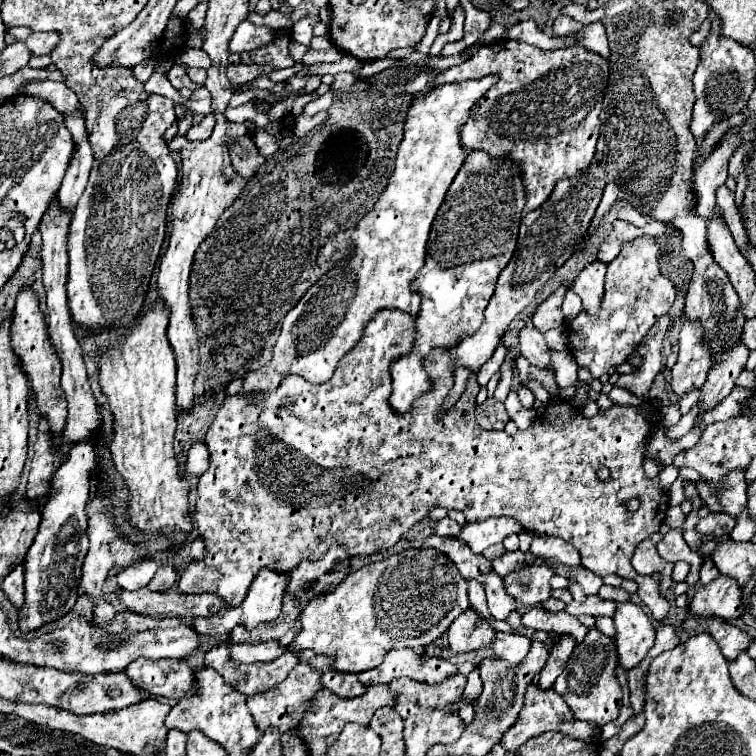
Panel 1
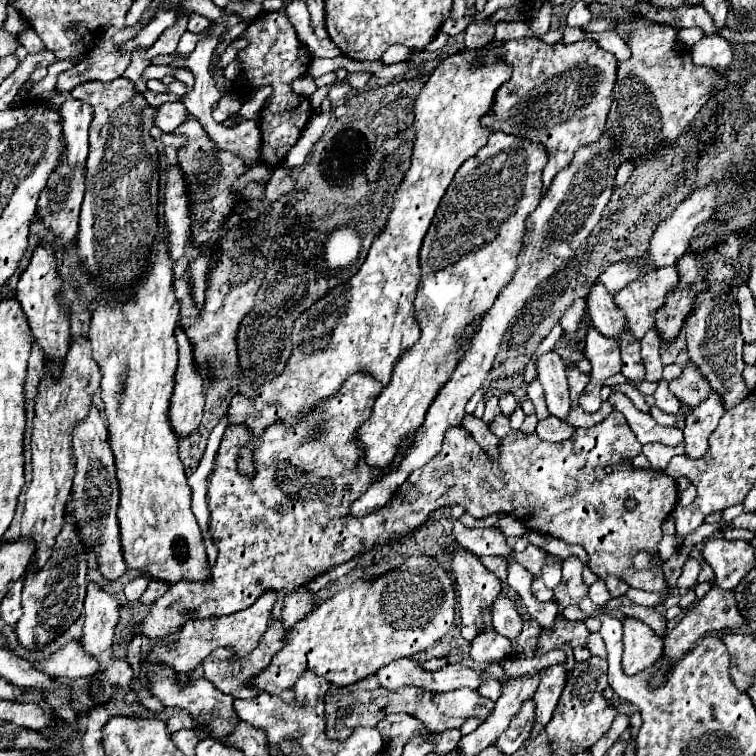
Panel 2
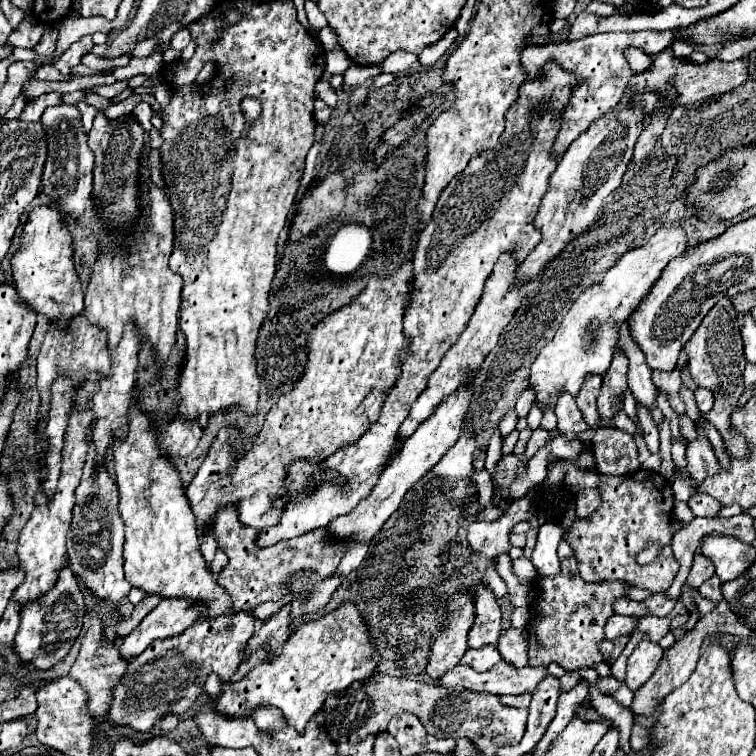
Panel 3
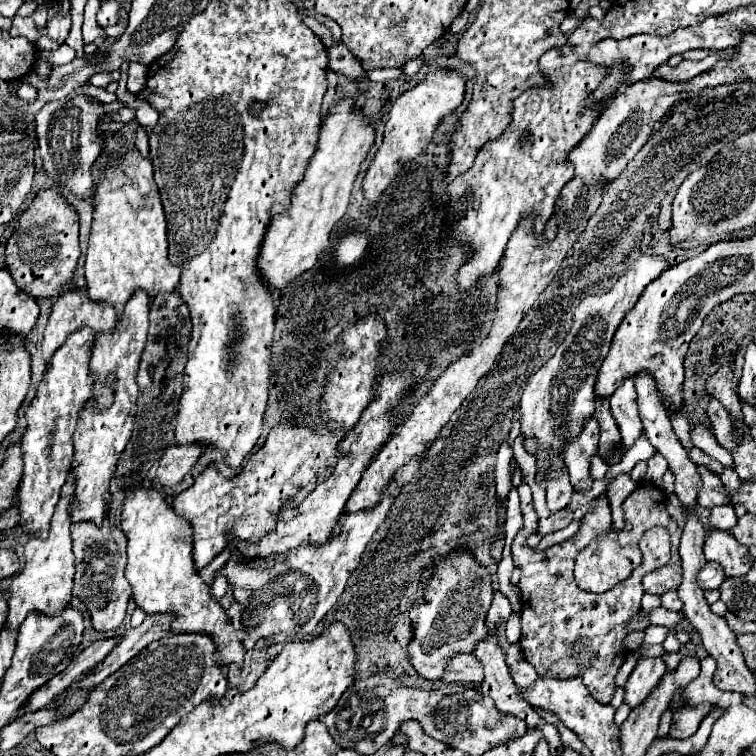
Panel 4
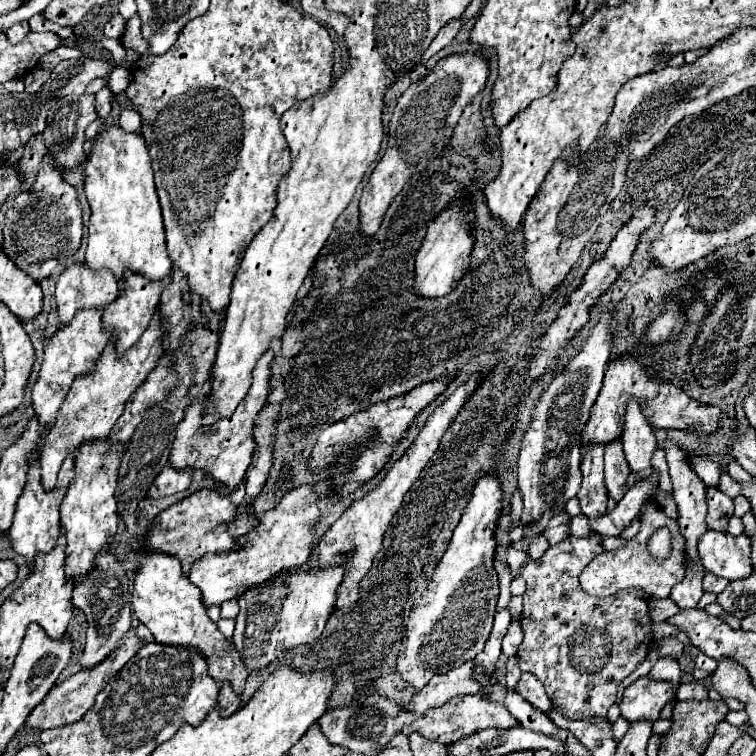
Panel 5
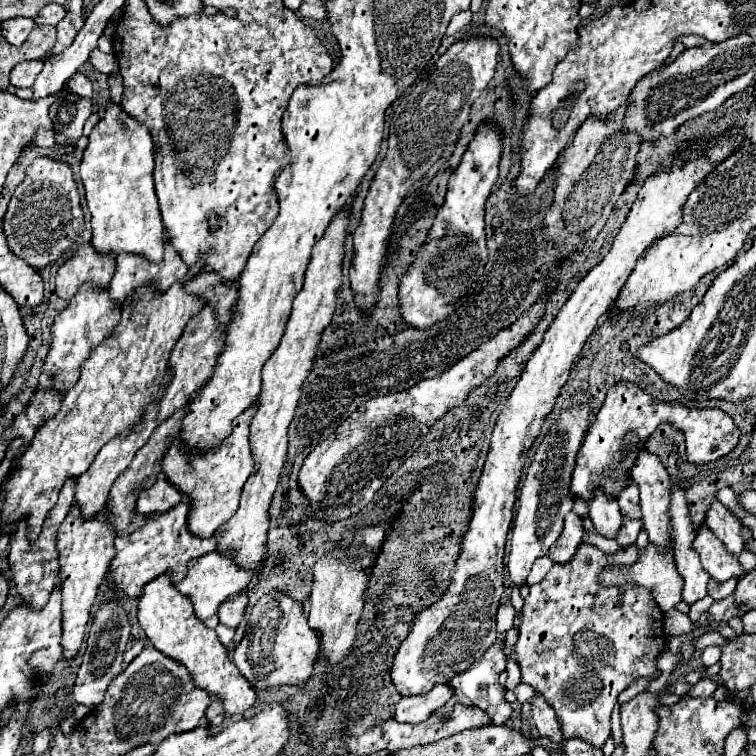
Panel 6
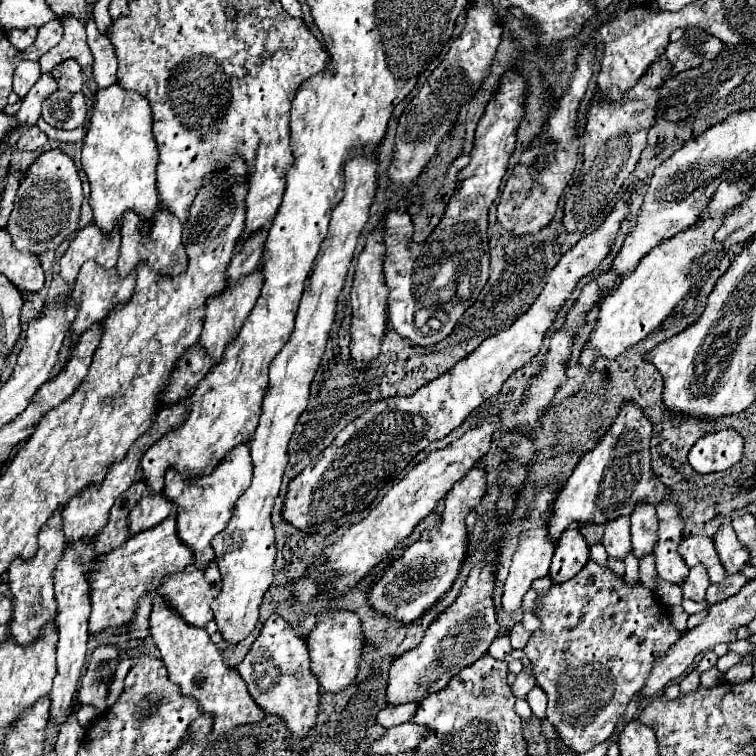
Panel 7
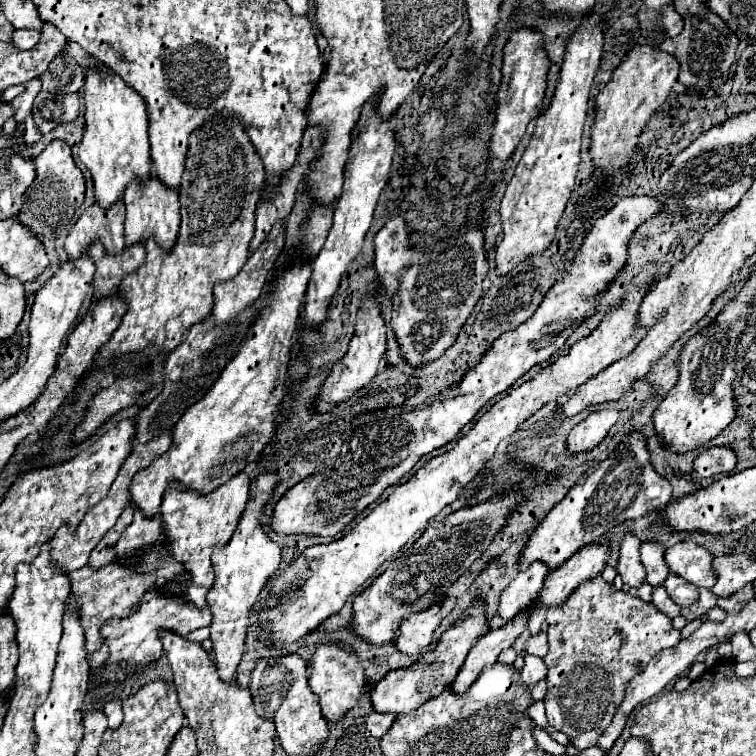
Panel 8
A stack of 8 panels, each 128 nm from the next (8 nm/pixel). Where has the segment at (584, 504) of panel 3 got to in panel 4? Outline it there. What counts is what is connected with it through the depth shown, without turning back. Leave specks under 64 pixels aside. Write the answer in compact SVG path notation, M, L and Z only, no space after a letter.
M522 478L520 486L520 507L523 516L523 527L512 542L514 564L522 568L520 588L522 588L522 638L520 646L526 660L536 668L538 676L554 678L572 678L582 676L588 692L600 702L608 704L614 694L614 676L622 666L626 652L622 650L622 640L626 638L624 622L640 612L642 572L632 572L630 578L616 584L608 592L592 594L576 586L572 568L576 550L584 548L594 534L609 530L612 523L611 510L606 496L596 496L592 500L592 510L584 514L580 530L576 536L550 546L546 550L536 550L524 546L524 540L538 532L539 517L533 508L533 497L530 486Z

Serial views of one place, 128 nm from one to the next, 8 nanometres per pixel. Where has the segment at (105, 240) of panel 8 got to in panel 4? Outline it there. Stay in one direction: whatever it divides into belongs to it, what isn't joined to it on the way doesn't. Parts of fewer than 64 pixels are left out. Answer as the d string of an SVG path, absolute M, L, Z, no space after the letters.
M66 290L66 294L62 294L54 306L52 306L52 314L50 320L46 324L44 330L44 342L42 342L42 358L46 362L46 366L50 364L50 358L54 356L54 352L66 342L66 338L82 328L90 328L94 336L104 334L104 332L112 332L116 326L116 312L110 306L92 306L92 302L88 302L88 294L84 294L82 290Z

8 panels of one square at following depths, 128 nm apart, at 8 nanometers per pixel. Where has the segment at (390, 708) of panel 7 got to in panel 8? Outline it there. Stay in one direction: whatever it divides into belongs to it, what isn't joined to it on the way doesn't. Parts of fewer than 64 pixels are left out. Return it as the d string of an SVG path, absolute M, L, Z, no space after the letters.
M372 712L372 714L368 714L368 718L366 718L366 728L370 730L372 736L380 738L380 736L384 736L384 734L392 728L394 720L396 720L394 714L388 714L388 712L384 712L384 714Z

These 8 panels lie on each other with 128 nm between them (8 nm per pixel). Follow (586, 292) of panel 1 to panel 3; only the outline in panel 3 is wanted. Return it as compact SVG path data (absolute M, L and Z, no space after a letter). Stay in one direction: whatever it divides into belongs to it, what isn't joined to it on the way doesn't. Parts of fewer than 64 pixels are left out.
M624 320L618 328L618 348L624 352L624 356L628 358L628 388L632 390L636 402L648 406L652 410L652 416L656 420L656 424L660 424L662 420L662 412L658 408L654 408L654 398L656 398L656 386L650 378L650 366L646 364L646 358L640 350L640 346L634 342L632 334L630 334L630 326L628 320Z

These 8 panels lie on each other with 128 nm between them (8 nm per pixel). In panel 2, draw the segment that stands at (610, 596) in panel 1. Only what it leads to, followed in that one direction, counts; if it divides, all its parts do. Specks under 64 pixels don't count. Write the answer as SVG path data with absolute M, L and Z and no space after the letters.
M630 588L626 592L626 598L634 600L636 604L642 604L642 606L656 606L660 602L660 594L650 594L650 592L640 592L640 590L634 590Z

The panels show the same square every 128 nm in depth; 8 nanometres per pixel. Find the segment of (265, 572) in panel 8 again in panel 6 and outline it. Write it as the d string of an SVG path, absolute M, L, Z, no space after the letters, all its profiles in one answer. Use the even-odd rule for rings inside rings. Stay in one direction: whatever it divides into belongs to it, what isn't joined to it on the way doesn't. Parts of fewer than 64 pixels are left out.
M342 210L336 214L334 222L328 226L328 232L316 242L312 260L306 270L304 286L294 300L290 320L286 324L280 346L268 358L262 368L262 392L258 400L258 412L250 424L250 448L254 454L254 472L244 484L244 492L240 498L240 506L236 514L216 530L218 552L236 552L236 562L242 568L258 568L266 558L266 532L268 532L268 506L272 502L272 494L280 480L280 468L286 460L288 446L288 424L294 416L296 402L300 398L300 386L312 368L312 358L316 356L316 346L322 330L330 324L334 306L336 306L336 290L342 284L342 256L344 256L344 236L348 228L348 212ZM242 592L240 596L234 596L234 598L228 598L220 610L218 610L218 618L220 623L224 626L230 626L230 628L236 628L246 612L246 604L248 604L248 596Z

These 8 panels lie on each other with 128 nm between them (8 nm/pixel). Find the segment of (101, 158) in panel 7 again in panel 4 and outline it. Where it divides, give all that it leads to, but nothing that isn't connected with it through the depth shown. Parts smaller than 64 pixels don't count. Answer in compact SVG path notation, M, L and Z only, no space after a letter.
M132 150L122 158L114 158L98 180L94 198L94 224L86 252L86 282L88 296L94 302L114 306L118 318L124 310L124 304L132 298L134 292L144 290L150 296L150 300L154 300L160 294L170 294L180 284L180 270L168 262L166 216L158 186L152 176L152 164L138 150Z

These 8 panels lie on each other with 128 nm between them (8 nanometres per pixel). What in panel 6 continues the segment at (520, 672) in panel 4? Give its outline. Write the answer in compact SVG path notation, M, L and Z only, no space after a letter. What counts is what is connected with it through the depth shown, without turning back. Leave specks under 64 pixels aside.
M536 690L534 698L530 700L530 708L532 708L532 718L534 718L534 726L538 728L540 736L550 738L556 744L560 744L563 738L563 734L560 729L560 724L558 724L558 718L556 714L546 702L546 698L542 696L542 692Z

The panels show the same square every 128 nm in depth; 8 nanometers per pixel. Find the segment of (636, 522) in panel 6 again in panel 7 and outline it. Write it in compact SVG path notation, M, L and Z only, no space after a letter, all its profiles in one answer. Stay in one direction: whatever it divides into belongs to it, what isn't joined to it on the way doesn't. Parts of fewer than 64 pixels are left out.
M632 550L624 558L624 566L626 566L626 580L638 582L640 580L640 574L638 574L638 558L634 556Z

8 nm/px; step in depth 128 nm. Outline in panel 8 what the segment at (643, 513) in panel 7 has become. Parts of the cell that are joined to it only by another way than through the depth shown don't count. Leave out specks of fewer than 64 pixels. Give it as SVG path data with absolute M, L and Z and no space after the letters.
M642 542L640 544L640 562L646 570L646 582L652 586L660 586L662 578L668 574L668 566L664 560L666 546L660 542Z

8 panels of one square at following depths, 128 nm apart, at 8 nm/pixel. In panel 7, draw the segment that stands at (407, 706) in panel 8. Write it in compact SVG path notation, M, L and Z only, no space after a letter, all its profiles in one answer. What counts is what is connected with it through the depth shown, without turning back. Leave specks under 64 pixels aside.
M494 542L484 554L484 560L470 570L458 598L428 626L422 642L392 662L386 690L386 698L390 704L406 704L428 698L428 694L434 694L436 690L448 686L452 676L456 676L462 668L470 666L488 652L492 640L498 636L500 630L492 598L498 558L500 542Z

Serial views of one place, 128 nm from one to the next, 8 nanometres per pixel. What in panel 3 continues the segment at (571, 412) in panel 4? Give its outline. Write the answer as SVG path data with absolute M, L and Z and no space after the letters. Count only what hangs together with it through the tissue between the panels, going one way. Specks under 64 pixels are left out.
M682 224L660 226L656 234L650 236L642 246L626 252L604 274L602 282L586 288L580 294L580 298L572 304L572 308L564 316L554 338L540 350L538 358L530 368L530 384L536 390L538 406L546 402L552 408L552 398L560 390L568 390L570 394L576 396L586 374L604 374L608 362L612 360L612 350L616 346L616 340L612 340L610 322L620 322L620 318L628 318L640 304L640 298L662 276L670 260L684 254L686 246L688 246L686 230Z

